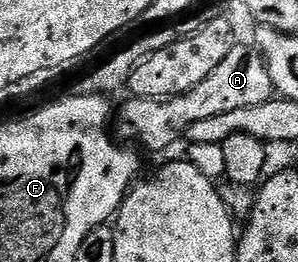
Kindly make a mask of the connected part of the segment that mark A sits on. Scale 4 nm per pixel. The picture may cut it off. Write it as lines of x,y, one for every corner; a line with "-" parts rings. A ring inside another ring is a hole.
232,44
229,55
225,55
225,59
221,59
221,63
217,63
217,67
213,67
213,71
205,79
201,79
201,83
197,83
197,87
193,87
188,93
182,93
176,97
131,97
123,105
123,110
118,110
117,125
119,121
120,138
136,137
141,144
147,149
164,149
170,150
173,141
180,140
181,135
186,134
189,127
193,127
193,123
197,123
197,119
209,119
209,115
225,115
225,111
237,111
237,107
245,107
246,105
256,105
257,103
265,103
272,100
275,88
269,79
269,71
265,67
262,55
258,49

